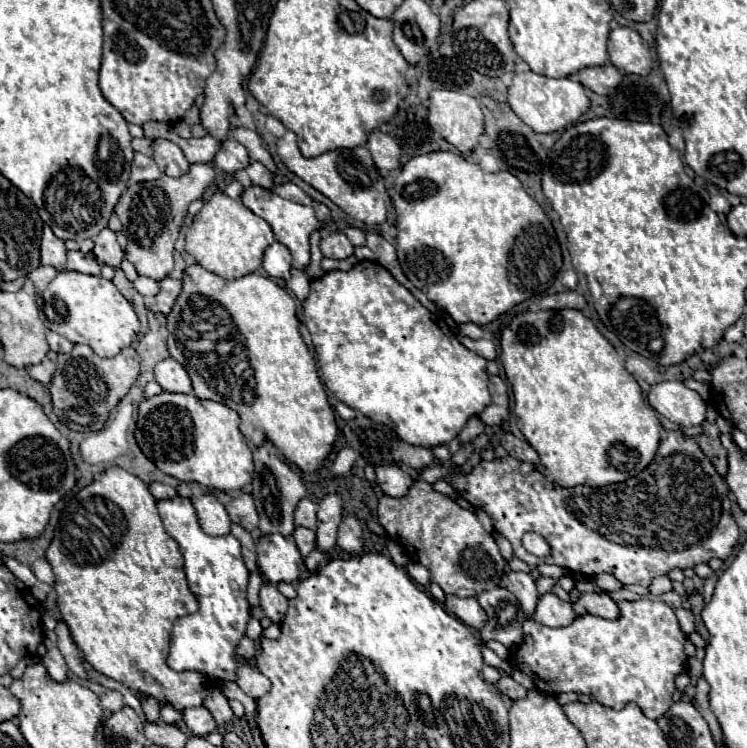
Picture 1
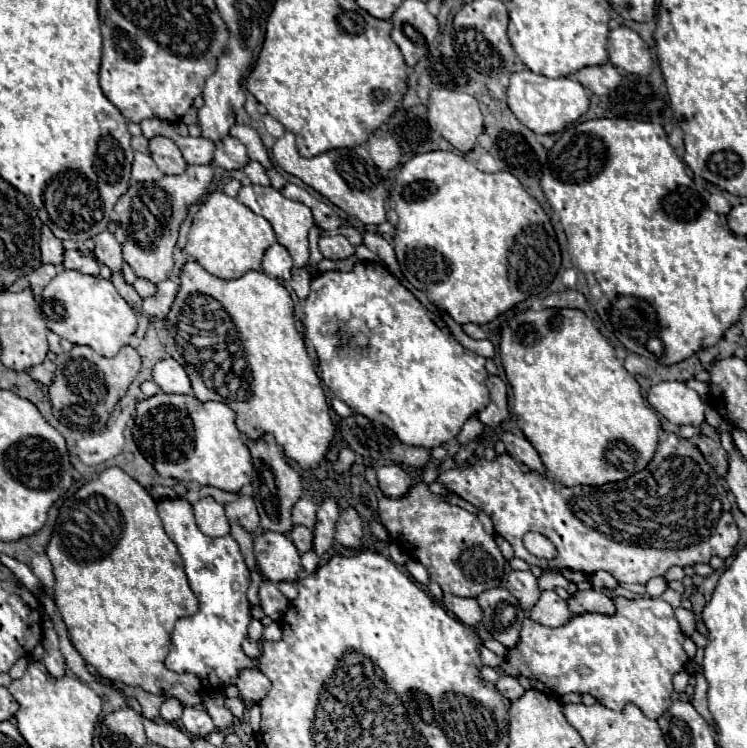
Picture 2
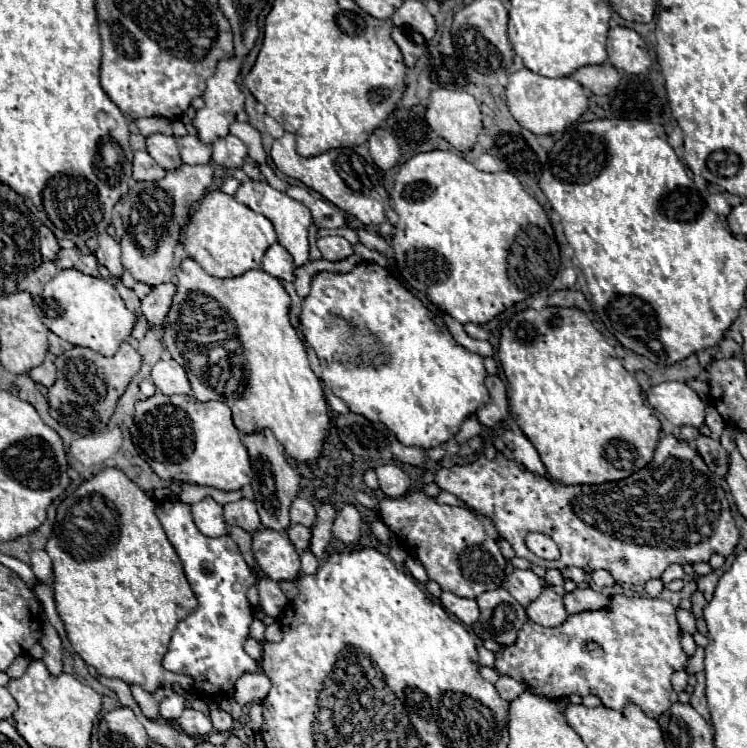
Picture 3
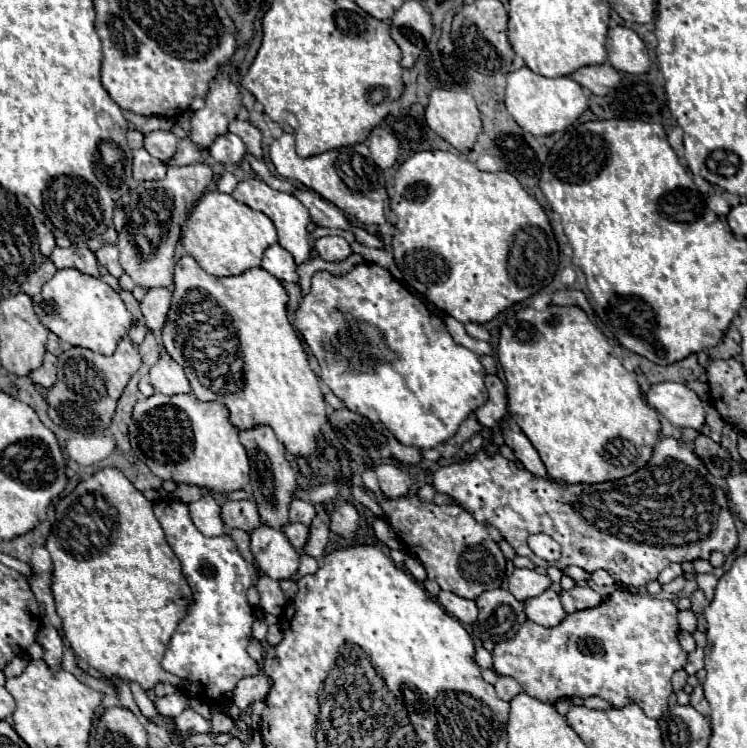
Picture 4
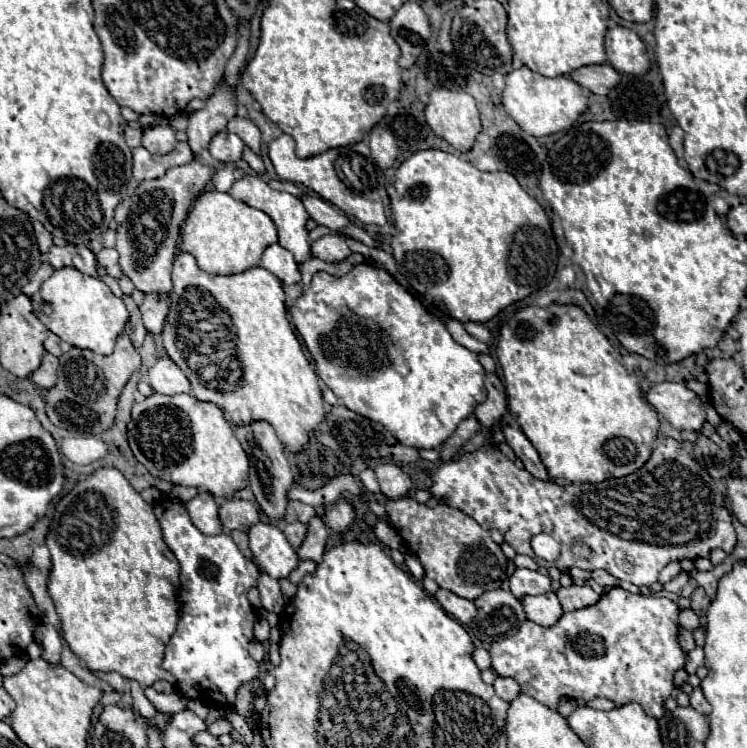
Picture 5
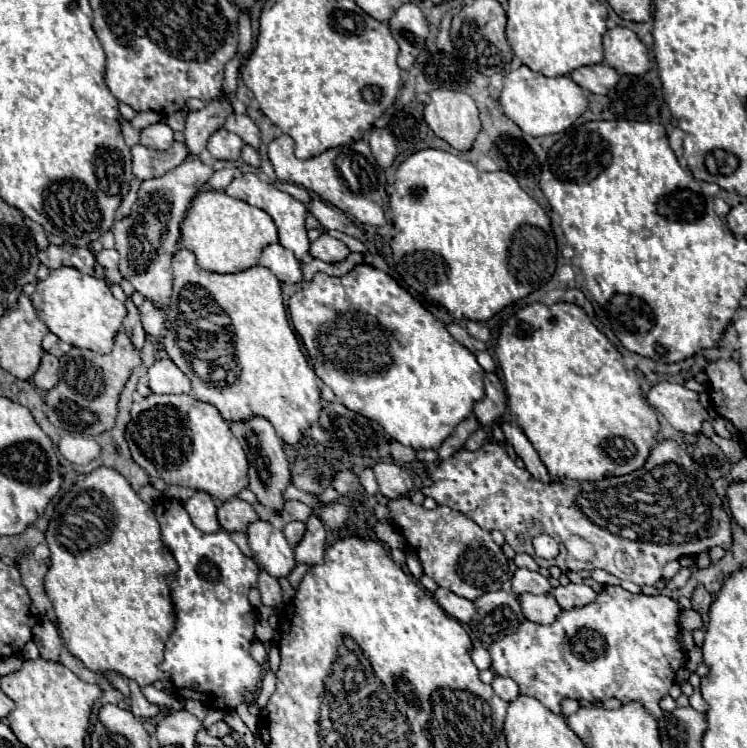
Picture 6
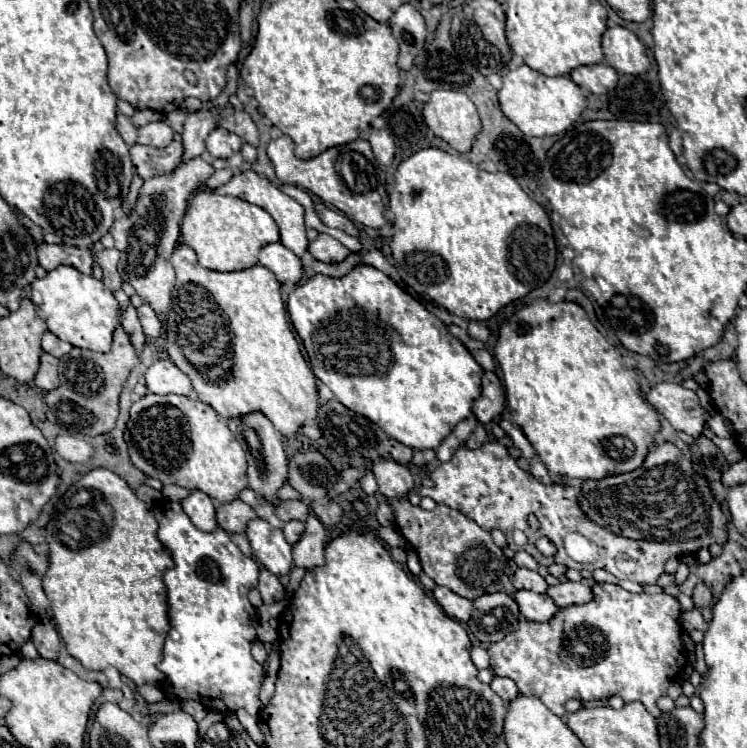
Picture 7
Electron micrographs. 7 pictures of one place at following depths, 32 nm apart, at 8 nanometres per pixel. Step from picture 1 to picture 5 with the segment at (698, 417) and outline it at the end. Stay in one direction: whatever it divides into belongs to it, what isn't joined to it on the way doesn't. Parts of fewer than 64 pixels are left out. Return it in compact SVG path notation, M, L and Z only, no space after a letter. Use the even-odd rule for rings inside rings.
M662 382L654 384L646 400L658 414L662 414L676 430L696 430L700 432L706 422L706 412L698 394L688 390L678 382Z

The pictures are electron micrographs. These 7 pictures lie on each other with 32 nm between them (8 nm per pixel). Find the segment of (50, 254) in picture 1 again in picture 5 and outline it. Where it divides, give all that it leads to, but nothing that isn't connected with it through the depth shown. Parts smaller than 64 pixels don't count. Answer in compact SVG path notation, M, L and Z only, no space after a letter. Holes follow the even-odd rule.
M36 220L36 228L34 228L34 232L36 232L36 238L38 238L38 246L40 246L40 252L48 252L50 248L52 248L52 234Z

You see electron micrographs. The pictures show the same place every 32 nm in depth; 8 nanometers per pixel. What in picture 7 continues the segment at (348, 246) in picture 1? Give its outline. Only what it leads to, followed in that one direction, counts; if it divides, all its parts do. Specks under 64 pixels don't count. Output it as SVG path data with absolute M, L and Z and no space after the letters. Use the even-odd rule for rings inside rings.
M320 234L314 242L310 242L308 252L310 252L316 260L328 262L328 264L332 264L332 262L342 262L342 260L350 254L350 250L348 250L344 244L340 244L336 238L332 238L332 236L328 236L328 234Z

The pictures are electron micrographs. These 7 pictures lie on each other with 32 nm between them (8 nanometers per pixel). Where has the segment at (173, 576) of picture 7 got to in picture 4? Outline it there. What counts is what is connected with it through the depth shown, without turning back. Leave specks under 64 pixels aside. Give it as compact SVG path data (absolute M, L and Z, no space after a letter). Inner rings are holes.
M162 500L154 510L168 544L182 562L182 574L194 590L194 604L172 634L162 668L186 678L186 692L202 702L218 704L230 700L240 678L260 672L258 662L246 652L246 644L252 638L250 626L254 622L254 610L246 600L246 590L258 578L256 568L238 554L230 536L208 538L200 534L184 502Z

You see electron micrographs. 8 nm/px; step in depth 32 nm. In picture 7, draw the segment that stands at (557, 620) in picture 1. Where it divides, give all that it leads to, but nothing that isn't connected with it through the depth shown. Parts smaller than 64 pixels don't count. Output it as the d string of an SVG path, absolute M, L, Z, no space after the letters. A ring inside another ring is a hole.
M520 590L520 592L514 592L514 600L518 602L522 616L532 622L550 622L552 616L558 612L558 606L546 594Z

